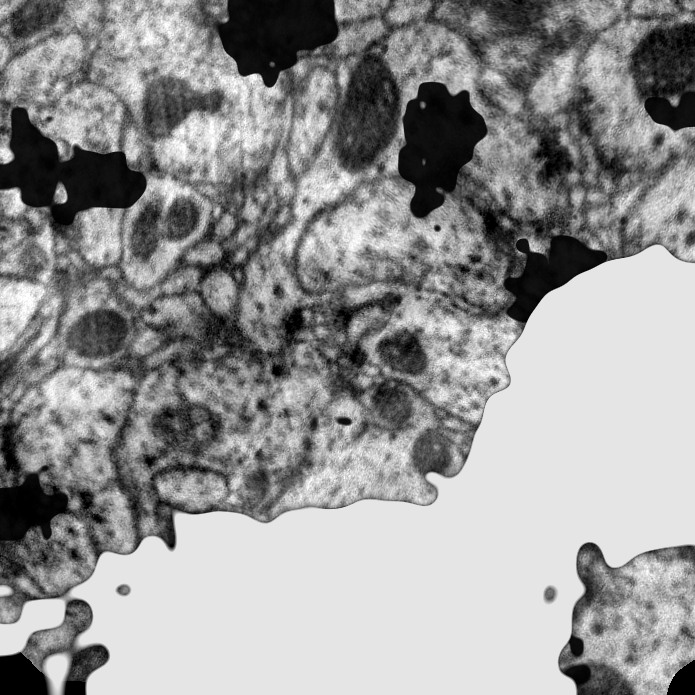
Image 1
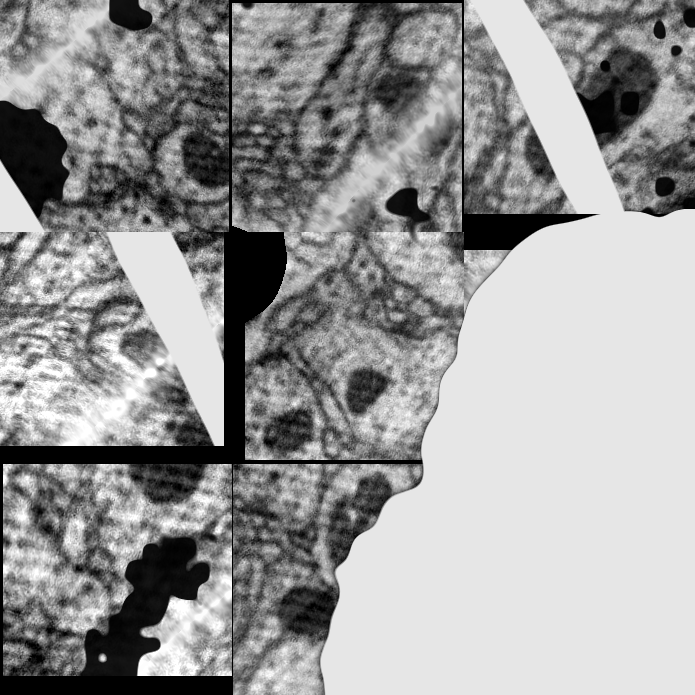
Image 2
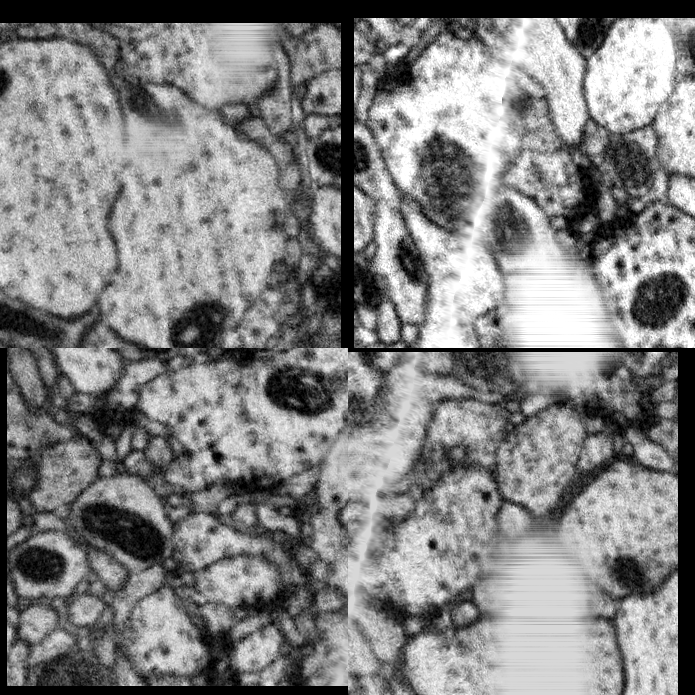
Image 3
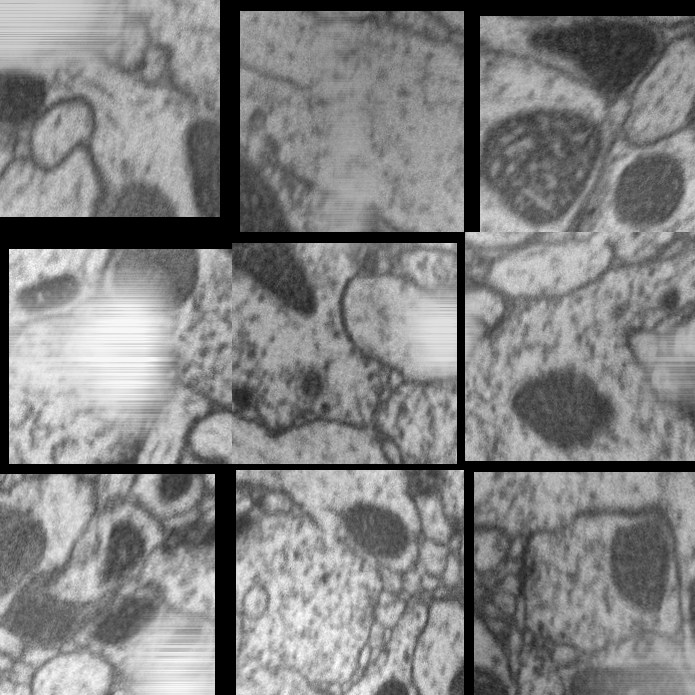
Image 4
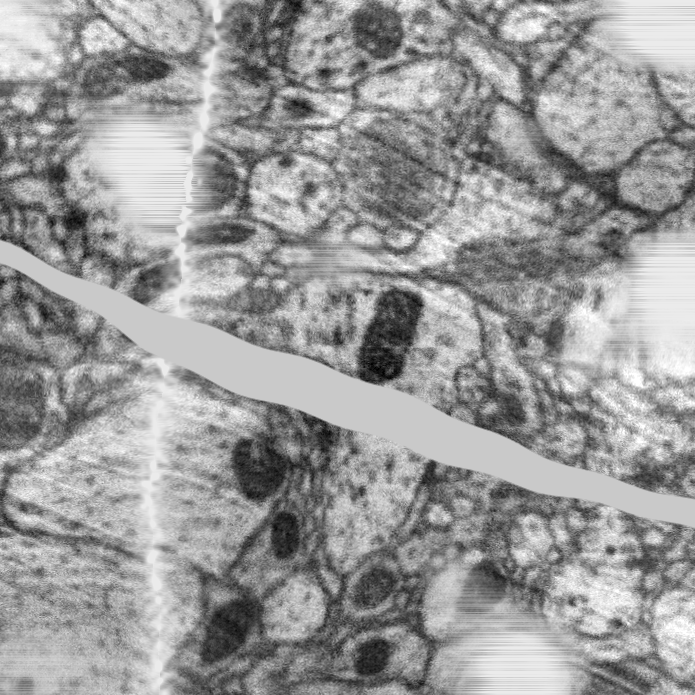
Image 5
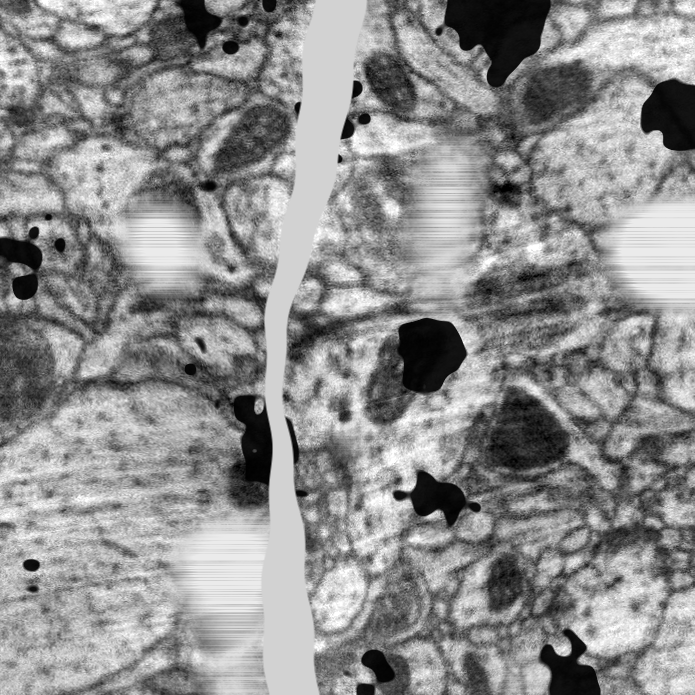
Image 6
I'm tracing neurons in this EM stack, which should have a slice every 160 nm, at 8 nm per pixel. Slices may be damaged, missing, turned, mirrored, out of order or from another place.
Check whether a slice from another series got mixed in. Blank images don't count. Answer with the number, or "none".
4

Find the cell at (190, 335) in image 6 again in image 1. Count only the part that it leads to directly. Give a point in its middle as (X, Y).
(189, 490)

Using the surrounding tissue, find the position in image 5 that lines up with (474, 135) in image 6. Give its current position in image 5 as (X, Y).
(465, 93)

